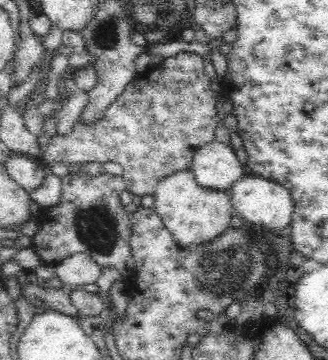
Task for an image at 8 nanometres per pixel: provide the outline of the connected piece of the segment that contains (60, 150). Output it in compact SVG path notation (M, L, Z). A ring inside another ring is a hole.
M180 51L154 63L145 72L137 73L114 103L103 112L98 123L86 124L79 120L68 138L55 135L41 156L50 167L54 163L118 163L123 167L125 189L132 196L138 195L142 198L144 195L153 195L158 182L164 177L178 171L191 171L194 152L198 151L198 147L215 143L218 124L215 105L213 91L204 69L204 56L192 51Z

